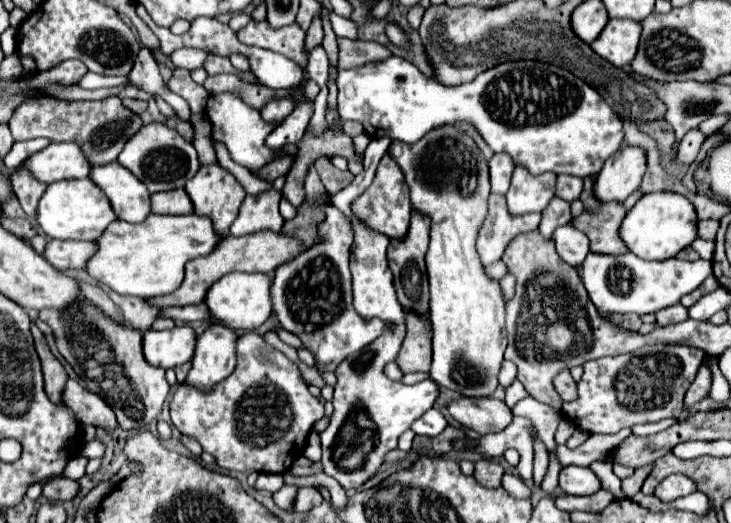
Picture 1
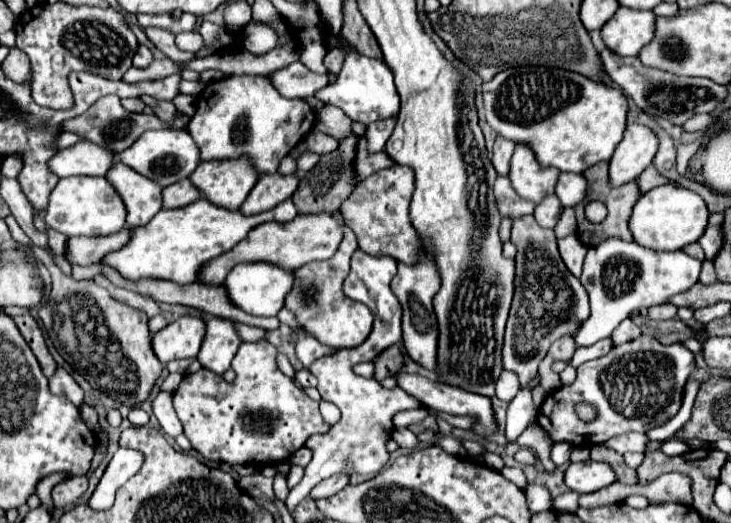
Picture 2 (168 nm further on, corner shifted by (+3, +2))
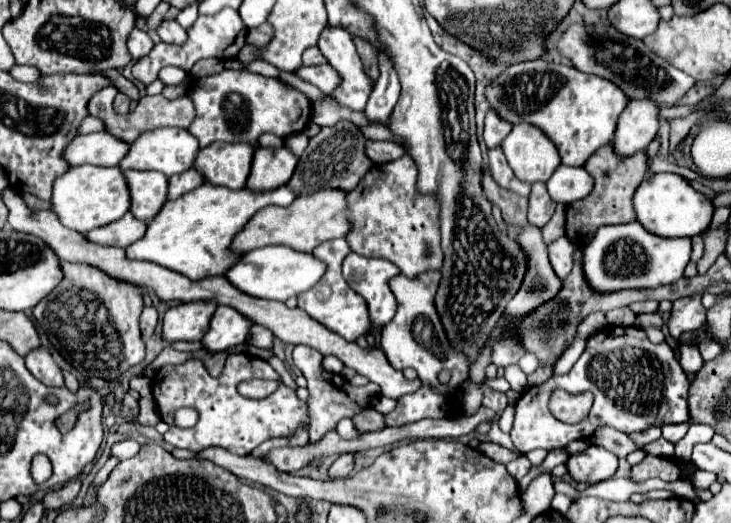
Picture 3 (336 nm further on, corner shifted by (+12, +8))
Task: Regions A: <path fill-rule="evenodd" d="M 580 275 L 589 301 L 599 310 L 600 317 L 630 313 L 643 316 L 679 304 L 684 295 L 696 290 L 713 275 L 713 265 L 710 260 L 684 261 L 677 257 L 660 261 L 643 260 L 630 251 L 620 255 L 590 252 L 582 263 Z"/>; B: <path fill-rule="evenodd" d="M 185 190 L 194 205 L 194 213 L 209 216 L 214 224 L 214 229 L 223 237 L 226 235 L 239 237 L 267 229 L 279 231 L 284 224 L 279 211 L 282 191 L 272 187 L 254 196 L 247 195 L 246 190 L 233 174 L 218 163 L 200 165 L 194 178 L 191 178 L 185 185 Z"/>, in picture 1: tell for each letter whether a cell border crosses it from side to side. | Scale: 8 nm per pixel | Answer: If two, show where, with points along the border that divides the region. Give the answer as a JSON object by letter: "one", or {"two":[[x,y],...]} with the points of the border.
{"A":"one","B":{"two":[[246,194],[237,215],[229,225],[229,234]]}}

